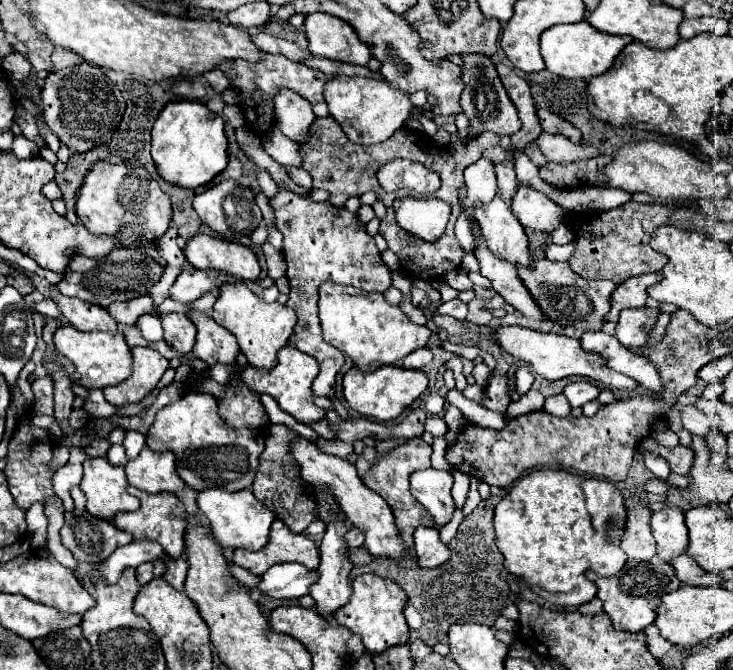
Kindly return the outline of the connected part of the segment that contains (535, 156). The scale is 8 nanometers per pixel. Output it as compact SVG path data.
M530 142L528 146L526 146L526 156L536 164L536 166L544 166L548 160L544 158L544 154L540 152L540 148L538 148L538 144L536 142Z

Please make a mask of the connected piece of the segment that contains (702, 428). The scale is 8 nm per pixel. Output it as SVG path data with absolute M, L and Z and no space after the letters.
M688 404L682 408L682 424L690 434L696 434L702 438L708 438L712 432L708 418L694 404Z

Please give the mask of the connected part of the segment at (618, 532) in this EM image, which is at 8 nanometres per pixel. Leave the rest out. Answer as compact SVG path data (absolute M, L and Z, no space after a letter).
M534 470L520 478L496 506L496 546L504 554L504 566L510 574L534 588L544 588L544 598L556 606L578 607L590 602L598 590L596 584L587 579L586 570L614 576L626 564L626 554L620 550L626 516L626 500L612 482L582 478L566 470Z

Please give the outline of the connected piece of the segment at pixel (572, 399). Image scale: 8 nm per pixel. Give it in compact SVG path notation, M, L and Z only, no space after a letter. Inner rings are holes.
M580 380L580 382L568 384L568 386L564 388L564 396L568 398L568 402L570 402L572 408L580 408L580 406L584 406L586 402L596 400L598 388L596 388L592 382Z

